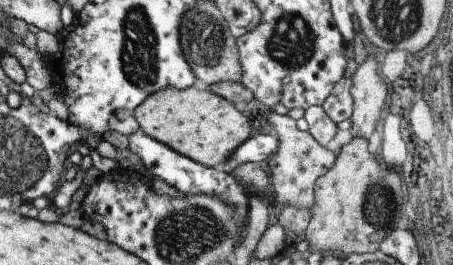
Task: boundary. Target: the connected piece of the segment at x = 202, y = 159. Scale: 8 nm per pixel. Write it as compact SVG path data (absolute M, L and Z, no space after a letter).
M193 86L182 90L165 87L147 95L134 109L133 119L137 122L139 130L143 131L147 137L163 143L165 147L173 149L179 155L188 157L210 168L220 167L220 164L228 159L232 151L237 149L251 133L250 123L247 117L241 114L240 108L211 93L207 88L196 90Z

